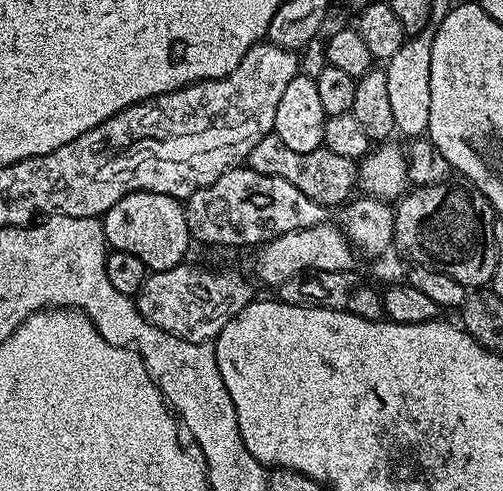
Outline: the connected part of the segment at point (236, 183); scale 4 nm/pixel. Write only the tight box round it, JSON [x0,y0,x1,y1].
[185,167,328,247]

